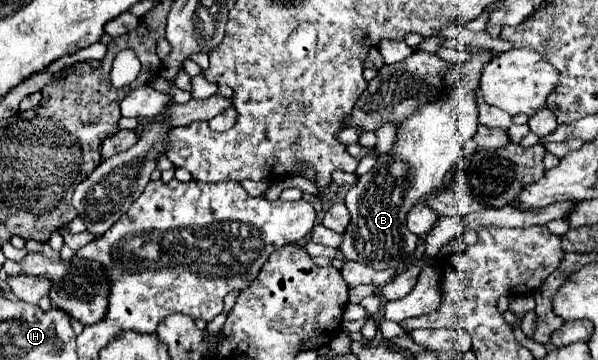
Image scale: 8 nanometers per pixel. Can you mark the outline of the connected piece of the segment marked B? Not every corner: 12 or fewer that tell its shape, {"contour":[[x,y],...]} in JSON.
{"contour":[[466,45],[450,93],[398,127],[390,155],[346,193],[340,251],[398,269],[414,205],[476,133],[490,53]]}

